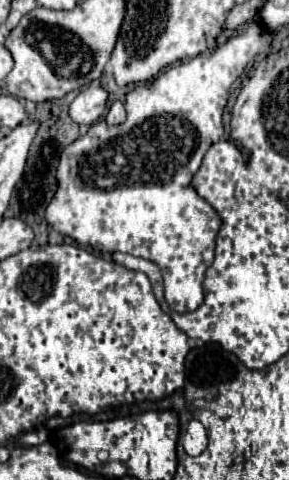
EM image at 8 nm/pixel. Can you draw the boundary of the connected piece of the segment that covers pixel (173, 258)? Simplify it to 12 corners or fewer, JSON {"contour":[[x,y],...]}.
{"contour":[[257,24],[167,66],[57,166],[45,220],[203,302],[221,228],[191,180]]}

